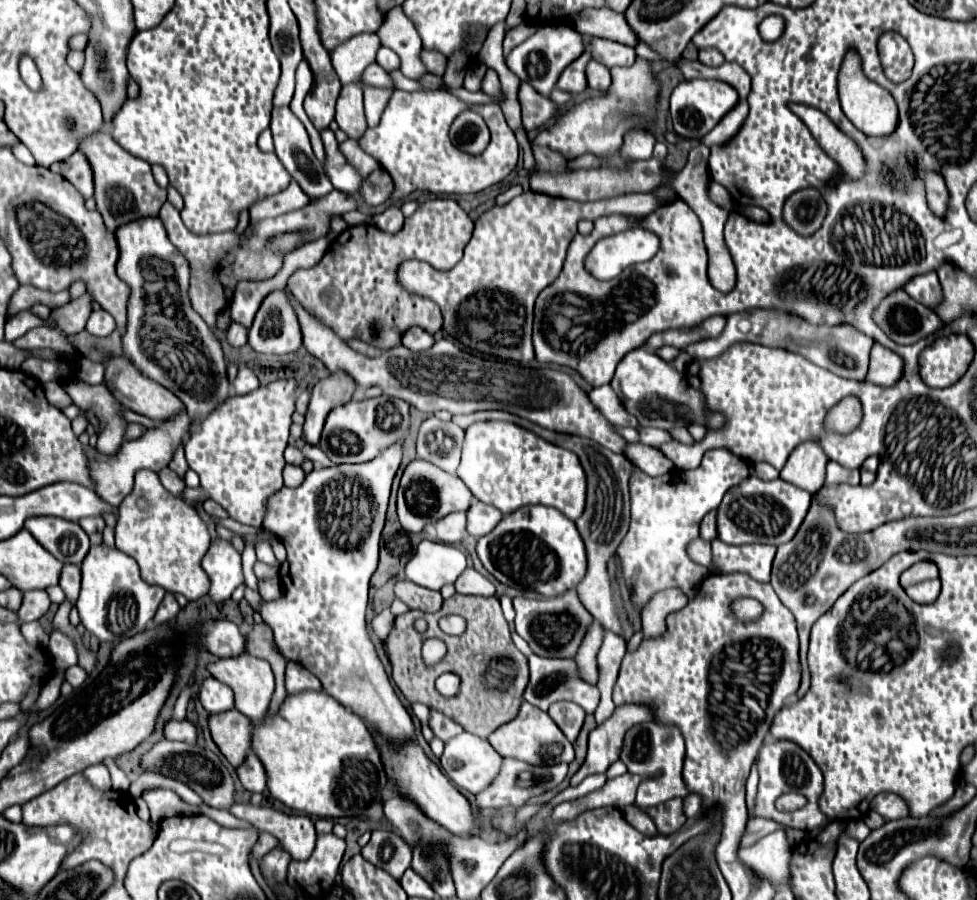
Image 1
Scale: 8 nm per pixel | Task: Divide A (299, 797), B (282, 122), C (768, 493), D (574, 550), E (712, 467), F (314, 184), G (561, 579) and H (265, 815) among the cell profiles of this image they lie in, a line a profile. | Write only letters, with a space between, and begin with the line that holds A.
A
B F
C
D G
E
H

